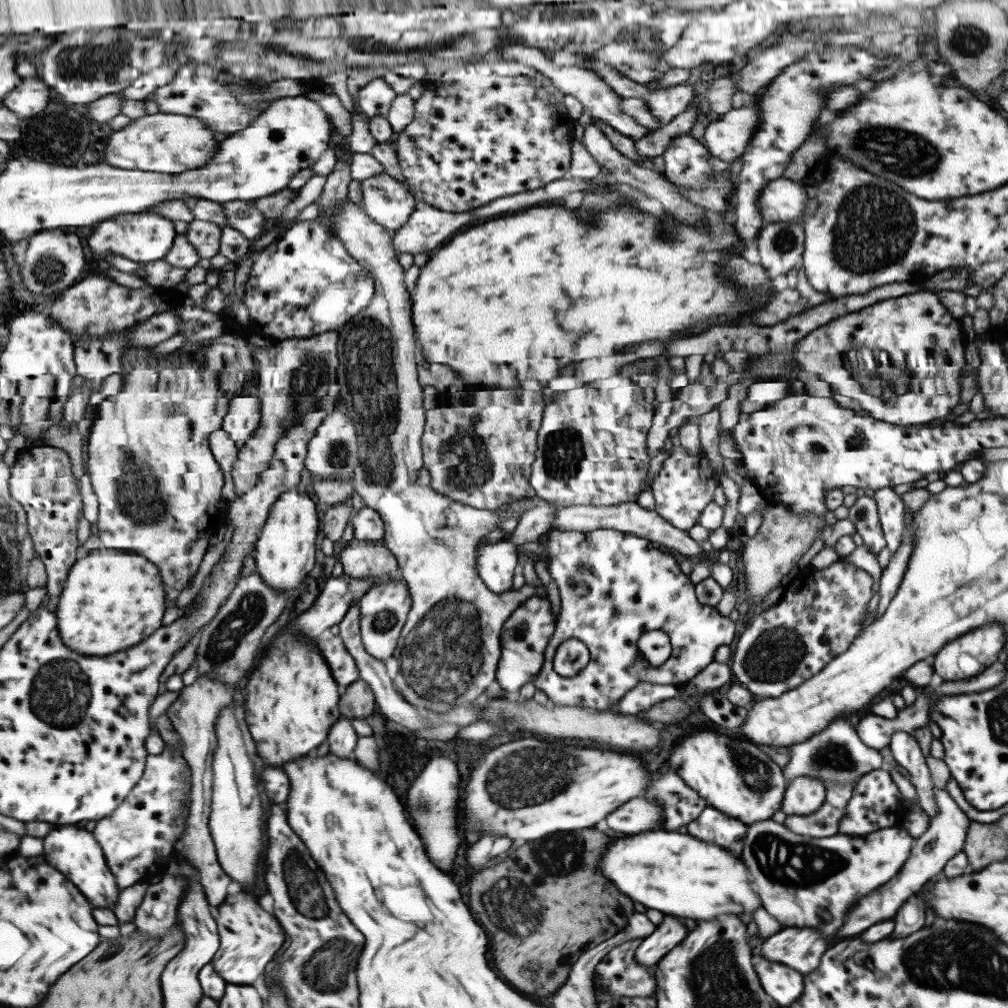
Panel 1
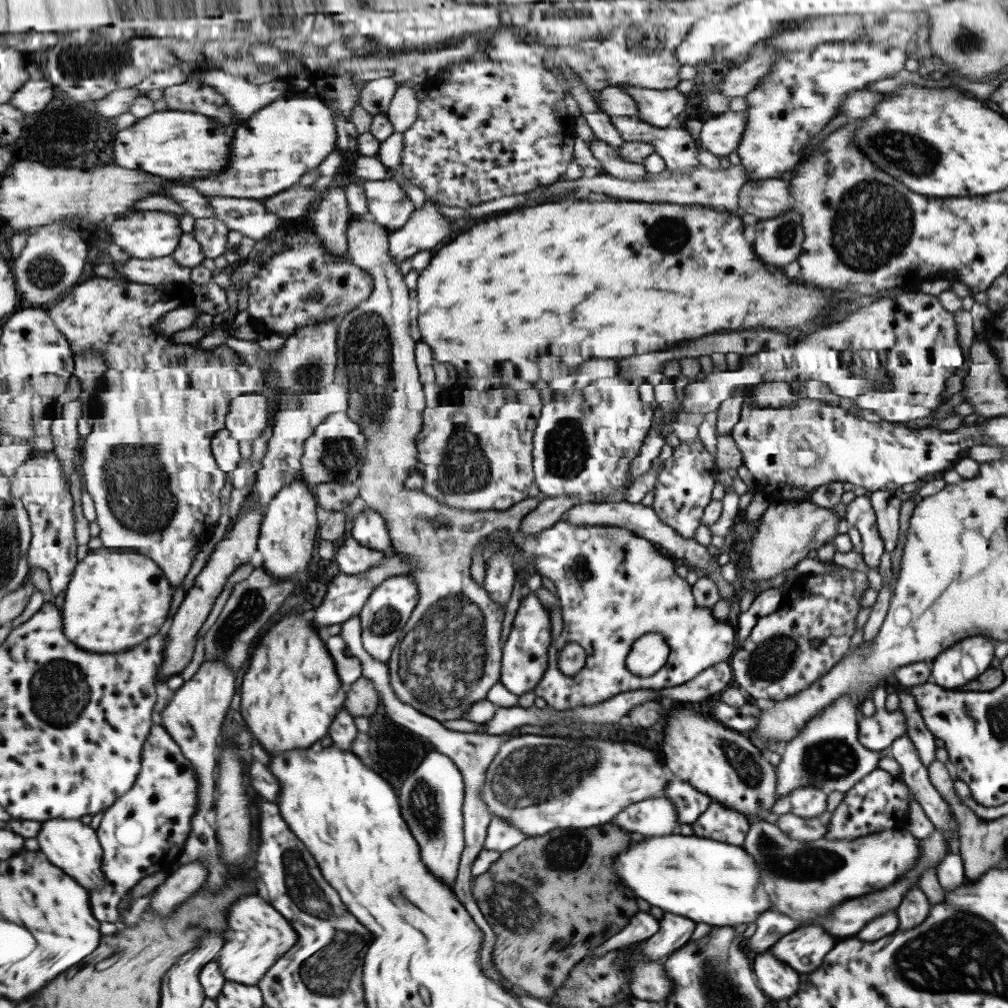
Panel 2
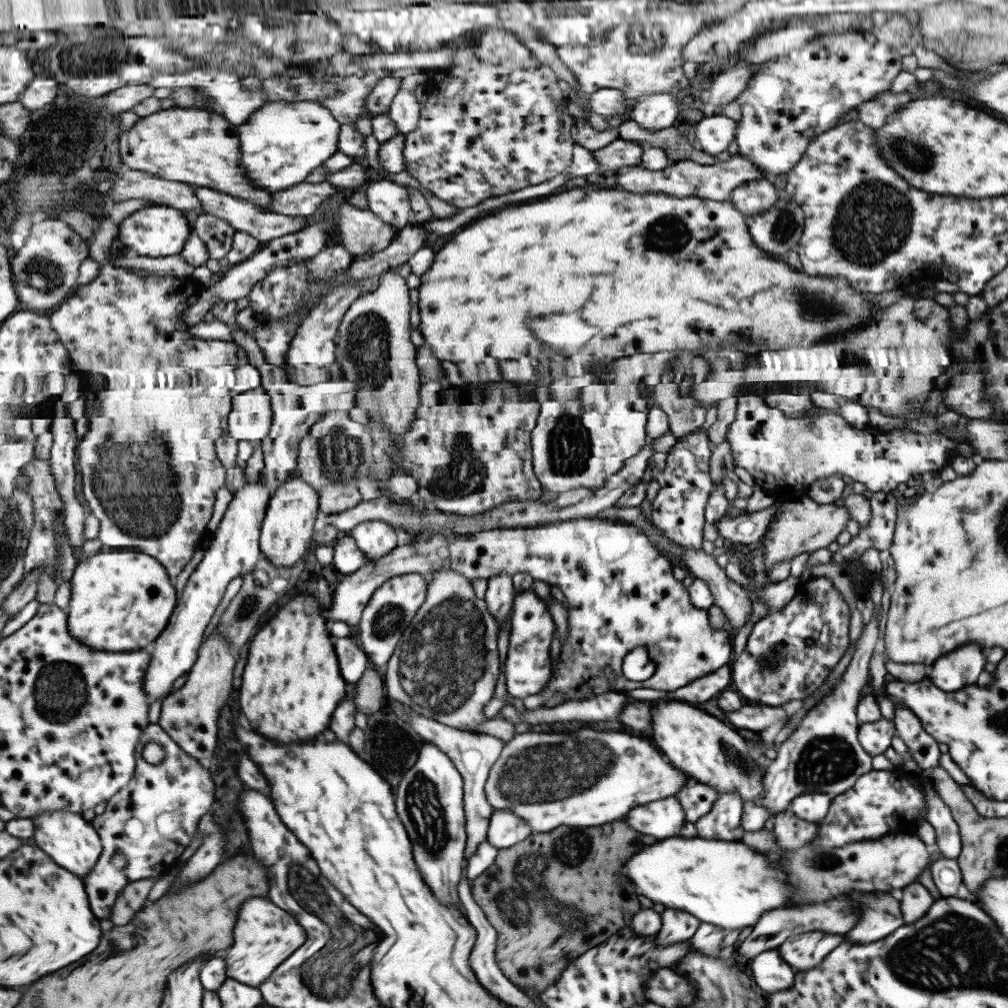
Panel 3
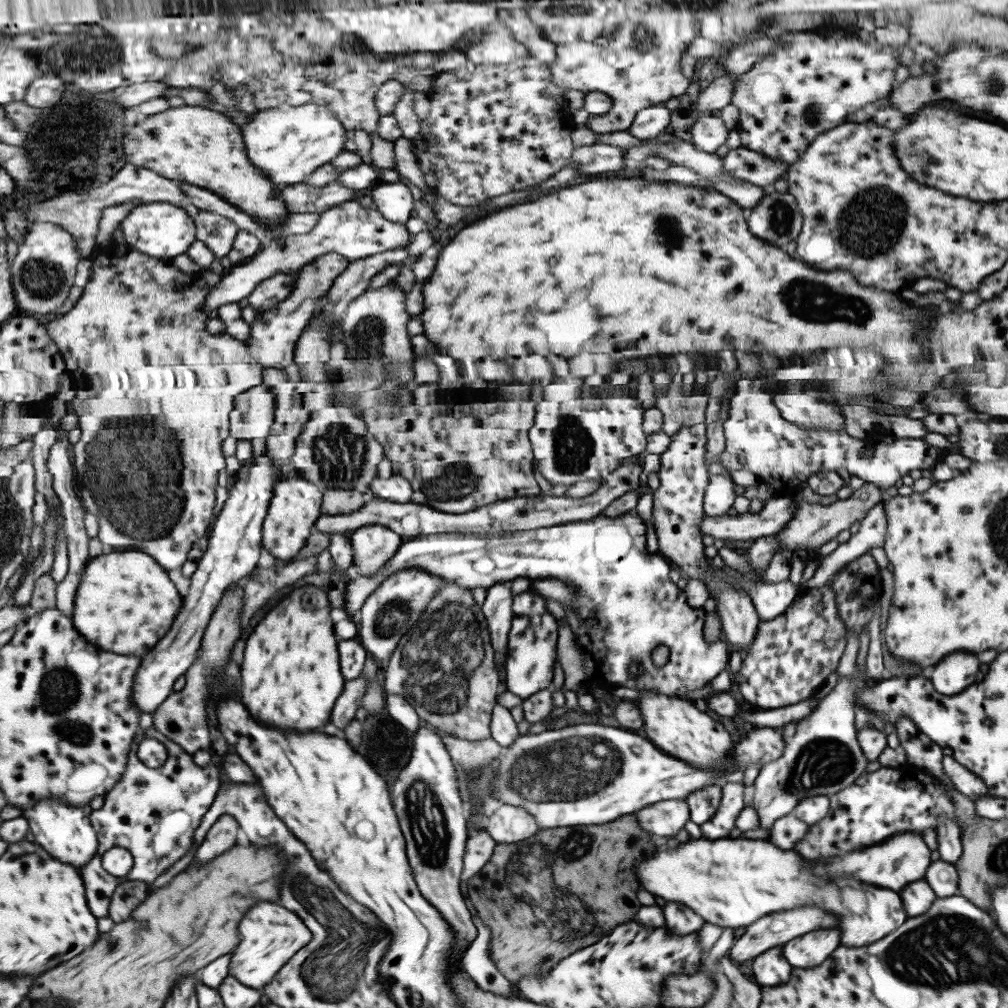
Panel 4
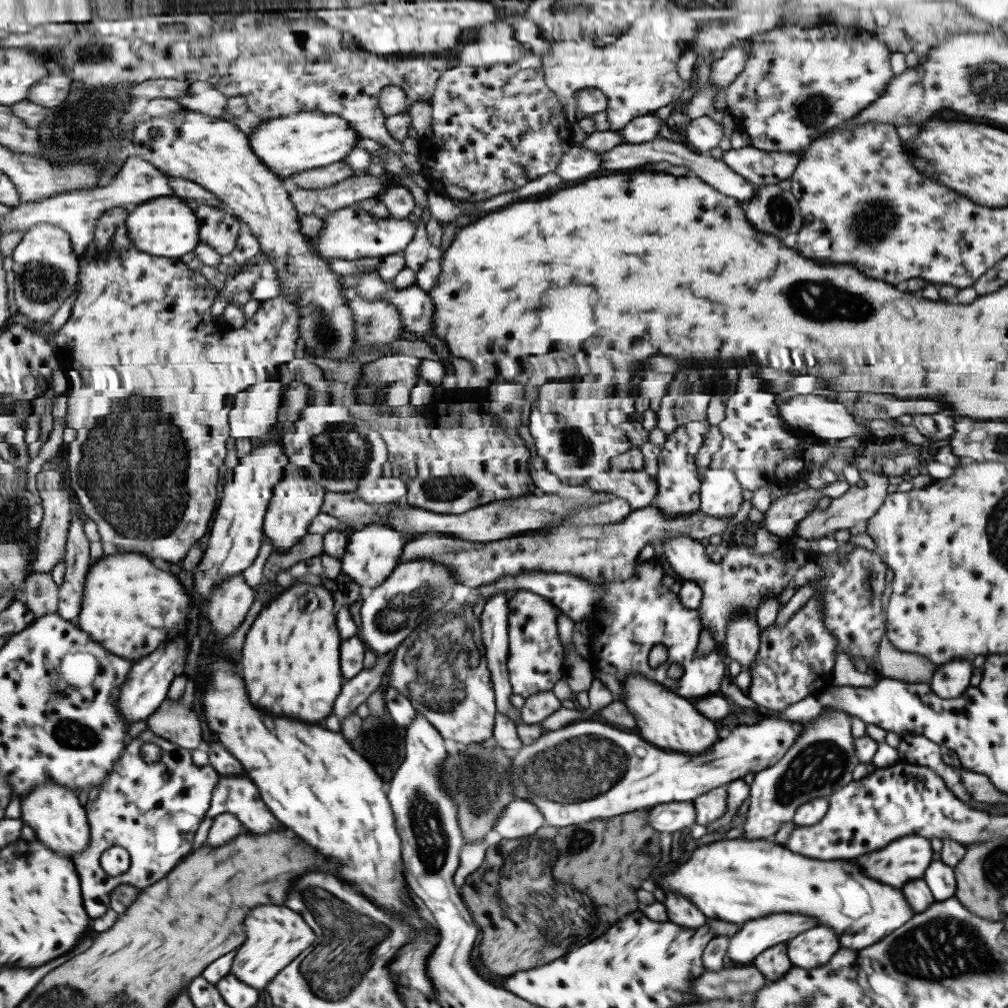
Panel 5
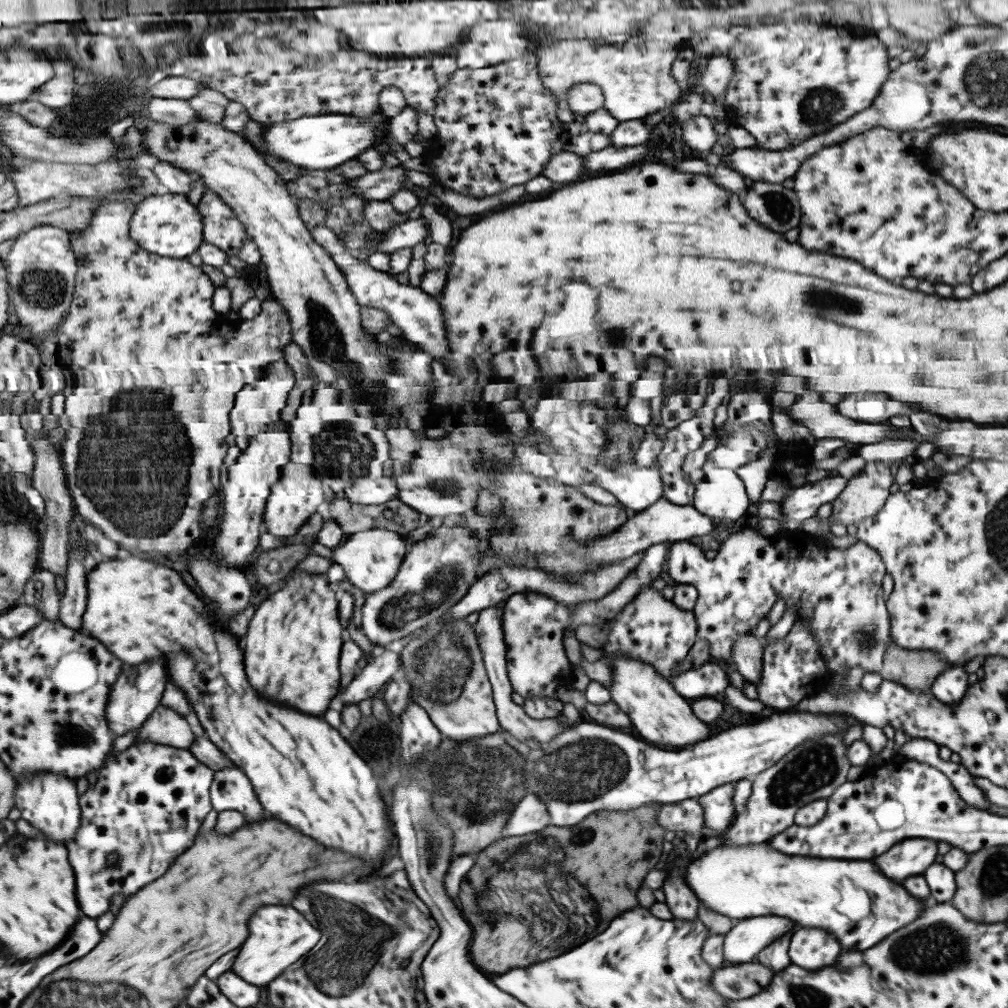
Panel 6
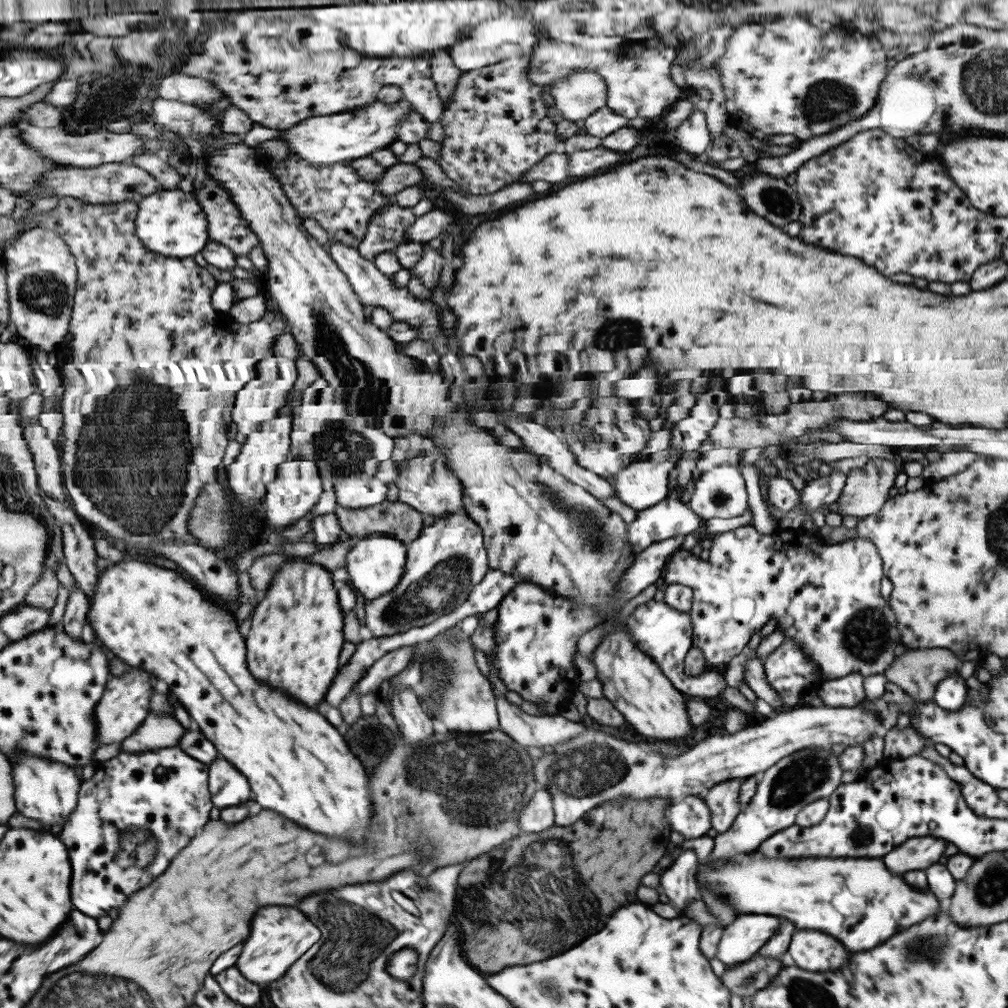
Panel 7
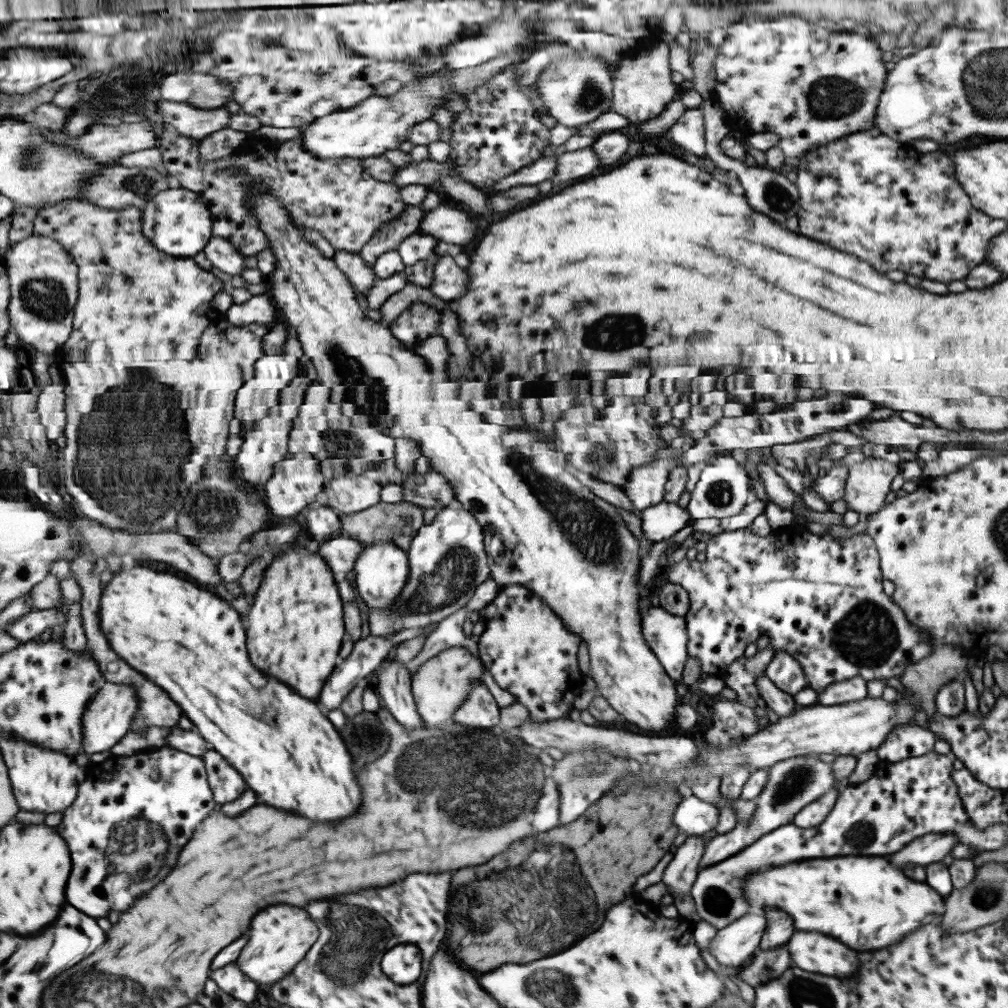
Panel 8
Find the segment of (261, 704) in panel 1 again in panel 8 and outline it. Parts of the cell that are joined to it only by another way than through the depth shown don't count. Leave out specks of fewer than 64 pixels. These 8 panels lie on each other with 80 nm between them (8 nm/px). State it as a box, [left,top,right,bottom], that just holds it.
[248,545,345,701]

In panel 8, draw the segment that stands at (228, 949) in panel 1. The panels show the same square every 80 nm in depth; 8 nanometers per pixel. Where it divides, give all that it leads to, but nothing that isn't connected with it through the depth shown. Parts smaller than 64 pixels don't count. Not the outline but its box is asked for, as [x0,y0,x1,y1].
[239,904,317,984]

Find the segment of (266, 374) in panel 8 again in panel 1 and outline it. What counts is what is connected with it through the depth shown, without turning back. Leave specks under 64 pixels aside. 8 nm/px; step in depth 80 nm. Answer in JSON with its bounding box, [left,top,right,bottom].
[223,393,262,446]

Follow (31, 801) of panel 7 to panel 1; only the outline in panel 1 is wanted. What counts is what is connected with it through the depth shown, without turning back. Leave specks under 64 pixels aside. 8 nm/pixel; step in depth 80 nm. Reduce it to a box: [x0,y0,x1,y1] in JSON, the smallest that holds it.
[44,823,121,910]

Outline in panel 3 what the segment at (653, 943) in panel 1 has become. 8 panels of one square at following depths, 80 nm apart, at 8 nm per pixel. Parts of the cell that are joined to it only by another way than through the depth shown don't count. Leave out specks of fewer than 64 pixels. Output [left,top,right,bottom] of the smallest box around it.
[656,908,699,946]

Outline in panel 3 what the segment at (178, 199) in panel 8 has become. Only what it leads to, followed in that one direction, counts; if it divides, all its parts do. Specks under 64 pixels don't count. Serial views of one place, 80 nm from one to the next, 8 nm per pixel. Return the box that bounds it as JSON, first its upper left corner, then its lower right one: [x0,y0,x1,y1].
[116,205,193,258]

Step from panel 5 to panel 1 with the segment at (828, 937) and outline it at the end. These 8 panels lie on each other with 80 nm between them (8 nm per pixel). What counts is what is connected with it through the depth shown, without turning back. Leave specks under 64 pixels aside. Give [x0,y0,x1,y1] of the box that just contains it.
[761,928,829,974]

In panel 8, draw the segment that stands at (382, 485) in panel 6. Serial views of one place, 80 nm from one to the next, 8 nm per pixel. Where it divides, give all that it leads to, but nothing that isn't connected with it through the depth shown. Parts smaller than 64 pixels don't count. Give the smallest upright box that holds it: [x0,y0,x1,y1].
[323,474,381,514]

